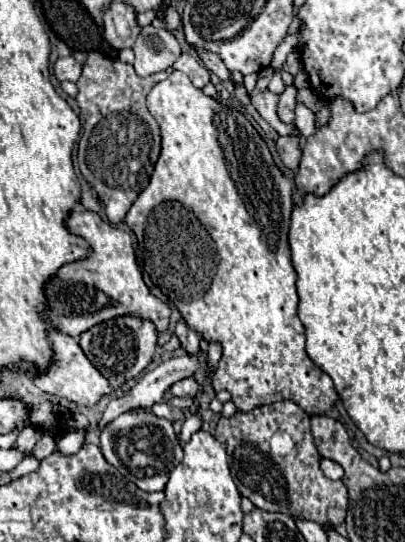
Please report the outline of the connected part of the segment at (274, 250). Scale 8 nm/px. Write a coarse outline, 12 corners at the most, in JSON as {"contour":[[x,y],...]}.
{"contour":[[173,70],[127,212],[237,412],[339,394],[305,352],[291,182]]}

